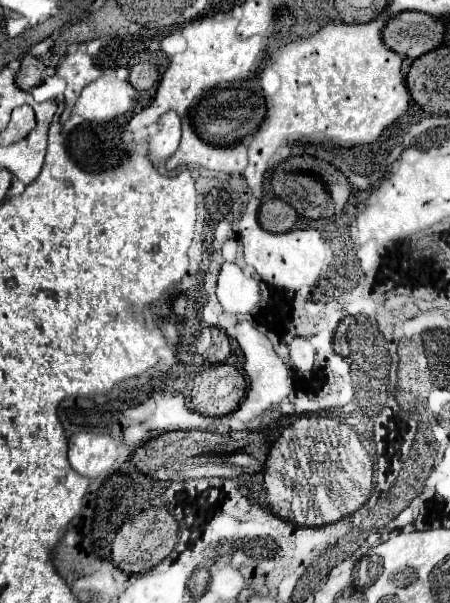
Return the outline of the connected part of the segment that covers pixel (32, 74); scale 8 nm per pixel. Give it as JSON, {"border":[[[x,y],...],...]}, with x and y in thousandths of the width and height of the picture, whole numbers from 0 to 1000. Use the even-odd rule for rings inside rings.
{"border":[[[58,93],[58,96],[49,100],[44,119],[36,123],[36,139],[40,139],[40,146],[49,146],[49,149],[67,149],[67,146],[84,143],[89,136],[98,136],[102,126],[107,126],[102,106],[98,106],[89,96]]]}

